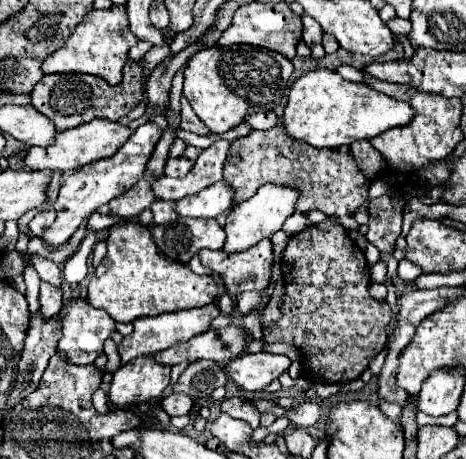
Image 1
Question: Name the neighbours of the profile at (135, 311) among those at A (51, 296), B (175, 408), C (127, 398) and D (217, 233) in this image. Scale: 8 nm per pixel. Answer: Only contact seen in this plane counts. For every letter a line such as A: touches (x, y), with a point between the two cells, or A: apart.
A: apart
B: apart
C: apart
D: touches (162, 252)

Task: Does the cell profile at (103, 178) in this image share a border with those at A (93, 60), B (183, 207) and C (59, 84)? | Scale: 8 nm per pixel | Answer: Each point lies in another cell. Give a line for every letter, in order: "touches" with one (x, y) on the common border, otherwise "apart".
A: apart
B: apart
C: apart

